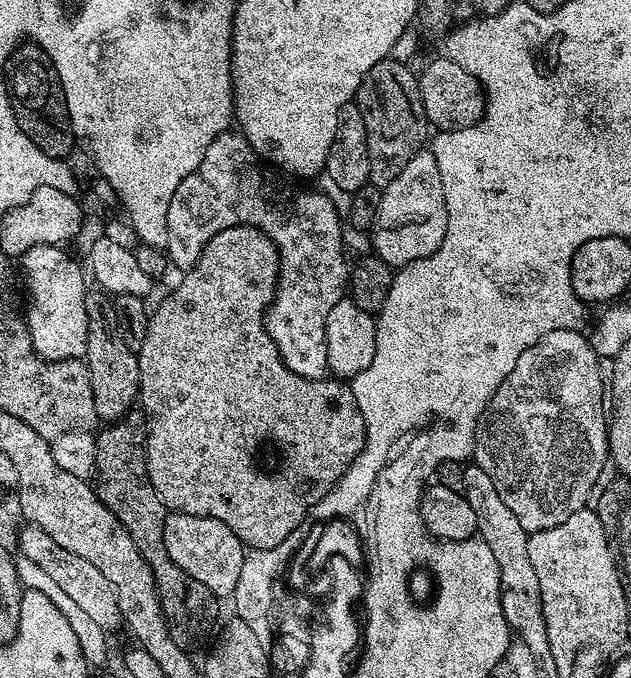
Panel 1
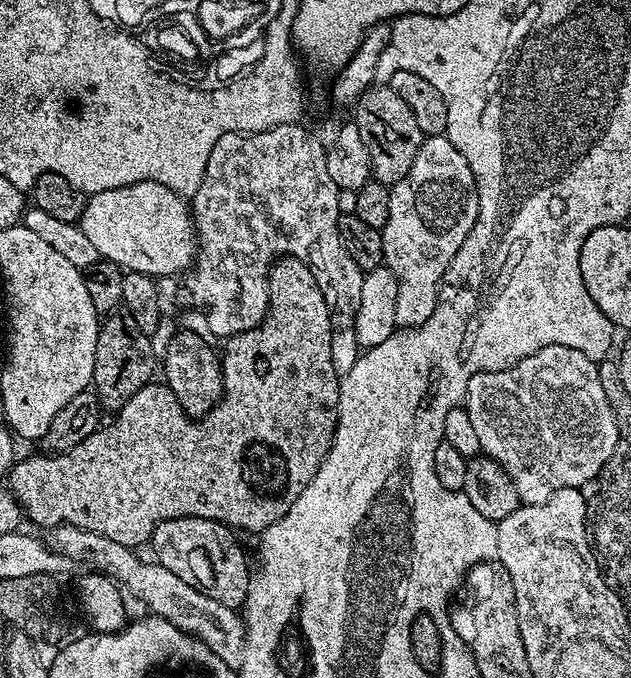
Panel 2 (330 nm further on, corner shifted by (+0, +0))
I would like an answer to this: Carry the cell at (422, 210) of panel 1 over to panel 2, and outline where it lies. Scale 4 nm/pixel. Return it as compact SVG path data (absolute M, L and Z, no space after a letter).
M447 135L425 138L414 154L410 174L391 185L390 219L380 233L383 267L389 268L398 282L394 318L400 328L417 328L434 314L446 270L454 262L458 246L466 242L466 234L474 230L477 218L478 186L470 162L458 154Z

